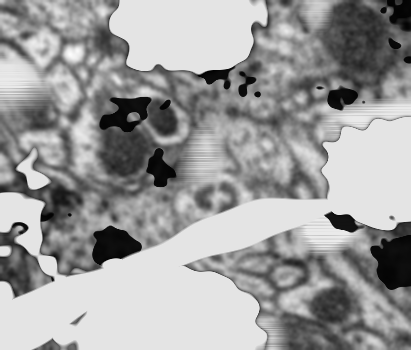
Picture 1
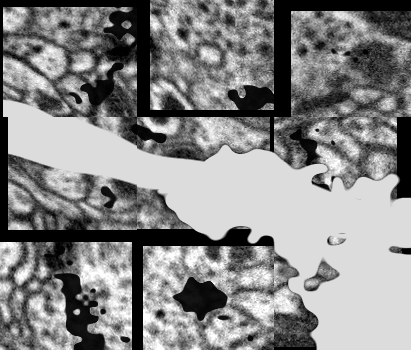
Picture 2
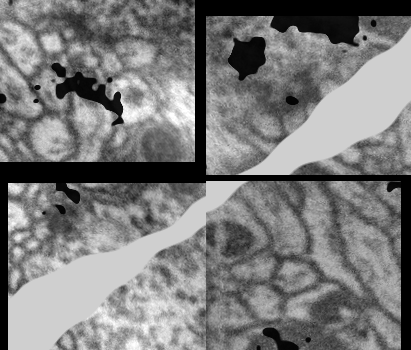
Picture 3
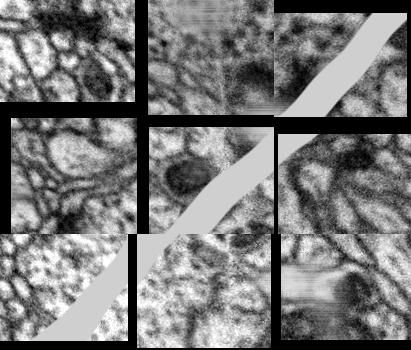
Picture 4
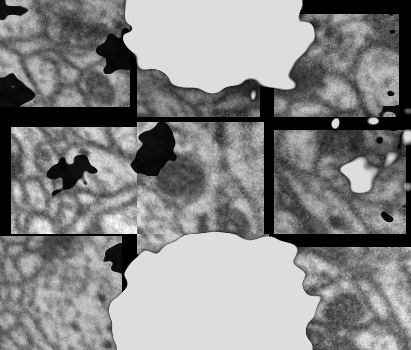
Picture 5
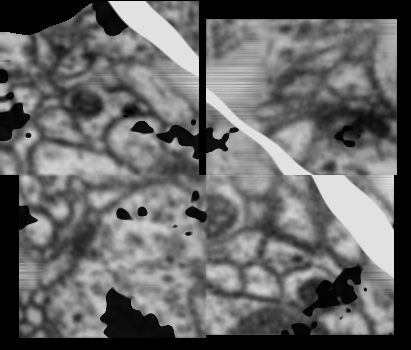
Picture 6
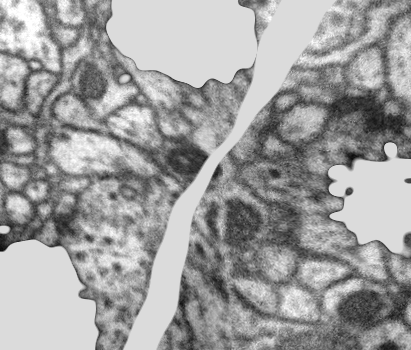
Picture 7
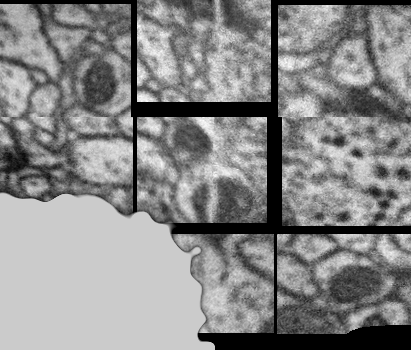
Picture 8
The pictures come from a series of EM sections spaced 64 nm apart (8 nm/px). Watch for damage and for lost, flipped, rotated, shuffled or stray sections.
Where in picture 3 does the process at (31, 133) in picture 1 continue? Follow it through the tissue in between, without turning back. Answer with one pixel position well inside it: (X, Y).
(52, 137)

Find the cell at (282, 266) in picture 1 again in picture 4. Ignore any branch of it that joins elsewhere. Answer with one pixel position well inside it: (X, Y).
(318, 252)

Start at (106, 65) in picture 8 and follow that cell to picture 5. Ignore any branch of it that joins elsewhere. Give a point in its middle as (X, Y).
(108, 89)

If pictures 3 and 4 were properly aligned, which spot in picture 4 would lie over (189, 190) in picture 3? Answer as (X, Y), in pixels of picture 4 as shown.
(187, 193)

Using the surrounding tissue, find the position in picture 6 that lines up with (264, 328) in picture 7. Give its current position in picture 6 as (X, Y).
(234, 305)

